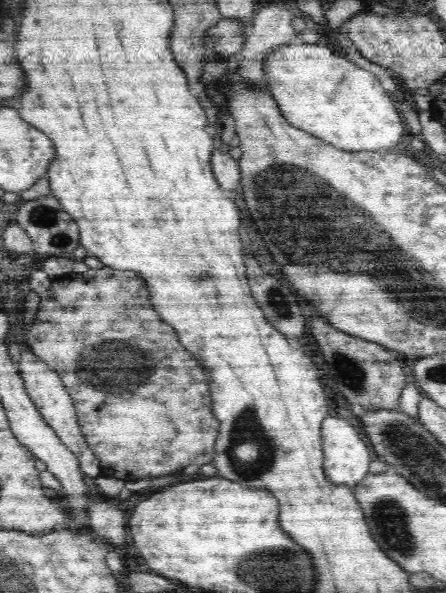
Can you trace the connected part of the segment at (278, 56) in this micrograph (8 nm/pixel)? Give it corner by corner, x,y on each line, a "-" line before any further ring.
280,44
262,56
262,70
267,68
265,76
269,81
270,94
277,101
281,114
289,124
328,141
335,148
347,149
349,152
363,150
407,150
403,140
403,115
395,107
395,96
383,89
381,82
373,73
357,68
355,63
337,56
331,46
315,46
314,44

